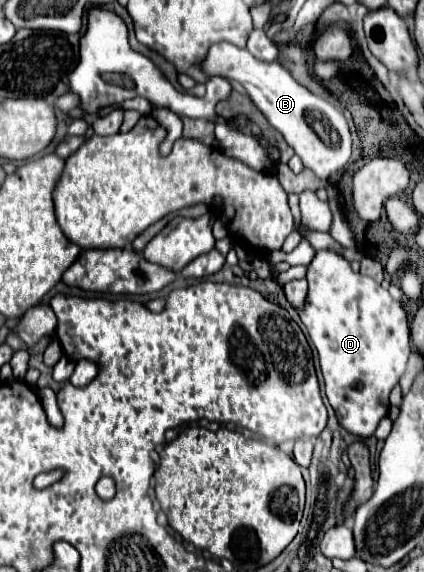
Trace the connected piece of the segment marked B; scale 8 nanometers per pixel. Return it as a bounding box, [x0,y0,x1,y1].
[203,42,351,178]

